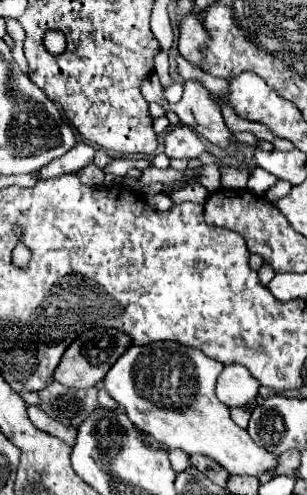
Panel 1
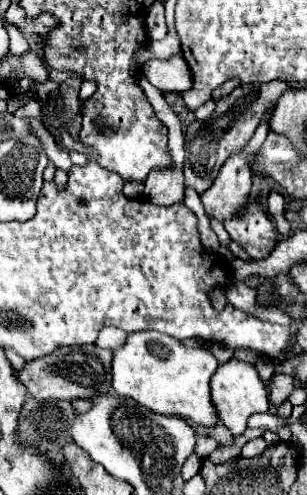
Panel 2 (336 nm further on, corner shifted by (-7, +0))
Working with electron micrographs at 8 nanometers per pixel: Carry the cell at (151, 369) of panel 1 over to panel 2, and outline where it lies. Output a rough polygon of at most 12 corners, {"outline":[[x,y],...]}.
{"outline":[[156,331],[114,351],[112,387],[214,429],[218,359]]}

